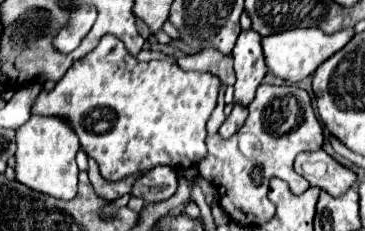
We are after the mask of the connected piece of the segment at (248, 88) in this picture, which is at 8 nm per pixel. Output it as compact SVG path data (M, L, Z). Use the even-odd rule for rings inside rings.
M242 30L236 40L236 46L232 50L234 72L236 72L234 100L244 106L248 106L252 102L258 84L262 82L262 78L268 72L260 40L262 40L262 36L258 32Z

